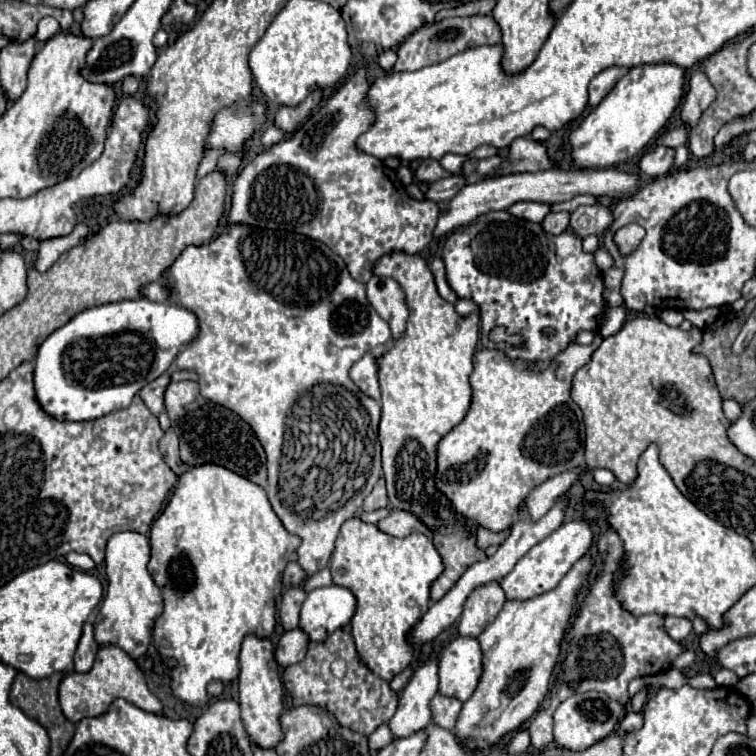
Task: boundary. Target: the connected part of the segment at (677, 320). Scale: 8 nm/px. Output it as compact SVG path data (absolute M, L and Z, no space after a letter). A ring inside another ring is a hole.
M664 309L664 311L660 311L658 317L660 317L666 325L672 325L672 327L678 327L678 325L684 321L682 313L676 311L676 309Z

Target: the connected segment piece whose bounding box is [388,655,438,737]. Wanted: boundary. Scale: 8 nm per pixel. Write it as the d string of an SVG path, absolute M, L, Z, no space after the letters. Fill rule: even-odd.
M434 655L428 657L426 665L414 671L410 681L406 683L398 709L394 717L388 721L392 737L410 737L418 733L422 727L430 723L430 699L438 693L438 675L436 675L438 659Z

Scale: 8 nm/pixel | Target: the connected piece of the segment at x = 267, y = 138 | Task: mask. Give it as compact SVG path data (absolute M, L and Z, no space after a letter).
M268 125L266 131L262 133L262 143L264 143L266 147L272 147L274 143L278 143L278 141L282 141L282 139L284 139L284 131L280 131L276 125Z

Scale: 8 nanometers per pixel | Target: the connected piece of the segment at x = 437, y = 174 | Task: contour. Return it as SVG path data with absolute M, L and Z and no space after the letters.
M422 161L420 167L416 169L416 179L422 181L422 183L432 183L432 181L438 181L438 179L444 179L444 177L450 177L452 173L446 171L438 161Z

